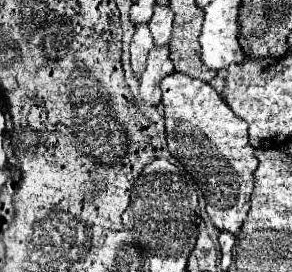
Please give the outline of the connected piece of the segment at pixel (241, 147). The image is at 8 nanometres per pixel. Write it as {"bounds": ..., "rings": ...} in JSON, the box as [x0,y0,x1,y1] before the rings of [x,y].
{"bounds":[161,73,257,233],"rings":[[[171,73],[161,81],[161,91],[169,153],[185,165],[201,187],[213,225],[219,231],[239,233],[249,211],[253,171],[257,169],[257,157],[247,141],[245,121],[231,111],[209,83],[189,75]]]}

